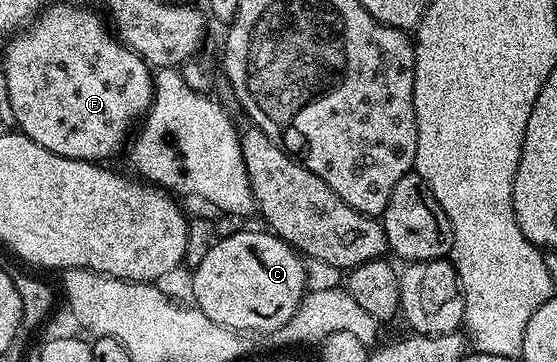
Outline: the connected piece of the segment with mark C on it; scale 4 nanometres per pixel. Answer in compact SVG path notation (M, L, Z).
M245 228L227 238L218 238L208 249L204 260L192 270L194 276L190 282L191 288L194 289L192 302L197 309L204 312L204 316L208 316L208 320L216 320L216 324L224 324L239 332L255 332L254 330L269 332L286 326L298 311L298 306L307 293L303 255L277 234L262 230Z

